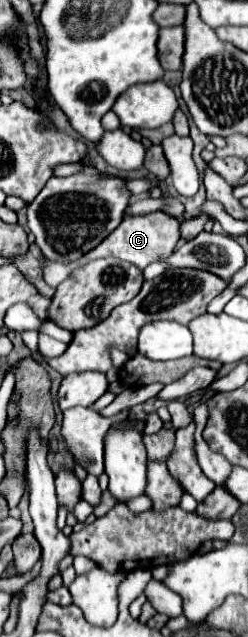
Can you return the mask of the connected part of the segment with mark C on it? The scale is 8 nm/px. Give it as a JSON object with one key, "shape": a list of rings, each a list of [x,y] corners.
{"shape":[[[150,212],[150,214],[142,214],[142,216],[128,214],[128,216],[124,216],[122,224],[102,244],[98,244],[98,248],[94,248],[86,256],[82,256],[80,262],[86,264],[86,262],[96,260],[96,258],[114,256],[114,258],[126,260],[126,262],[134,264],[136,268],[144,270],[148,264],[174,252],[178,240],[180,240],[180,220],[176,220],[174,216],[168,216],[164,212]]]}

